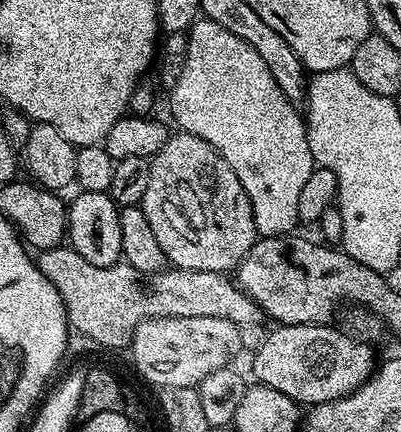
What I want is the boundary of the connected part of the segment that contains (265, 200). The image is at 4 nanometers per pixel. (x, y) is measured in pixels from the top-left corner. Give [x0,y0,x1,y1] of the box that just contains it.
[168,18,314,237]

